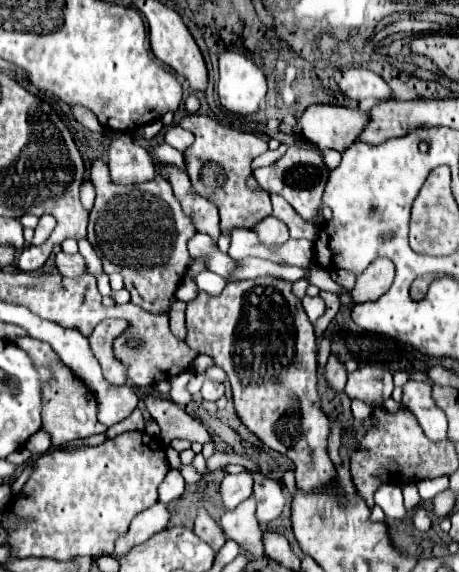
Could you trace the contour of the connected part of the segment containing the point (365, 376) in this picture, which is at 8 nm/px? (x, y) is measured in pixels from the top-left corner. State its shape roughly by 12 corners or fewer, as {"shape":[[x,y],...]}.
{"shape":[[366,363],[348,374],[344,392],[364,402],[392,394],[390,370]]}

